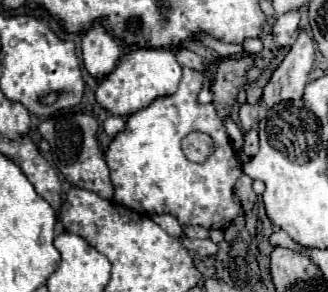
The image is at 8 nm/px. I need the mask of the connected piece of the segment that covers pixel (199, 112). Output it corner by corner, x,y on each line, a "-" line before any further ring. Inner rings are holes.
182,68
182,80
178,90
170,96
154,100
154,104
134,112
126,128
116,134
106,150
106,164
110,168
110,180
114,186
114,202
142,212
142,214
172,214
180,226
204,226
226,228
240,212
234,204
234,184
242,174
242,162
238,160
226,128
216,114
214,102
200,104
198,92
202,88
204,74
192,68
-
190,132
206,132
214,140
214,158
202,164
188,162
182,156
180,140

